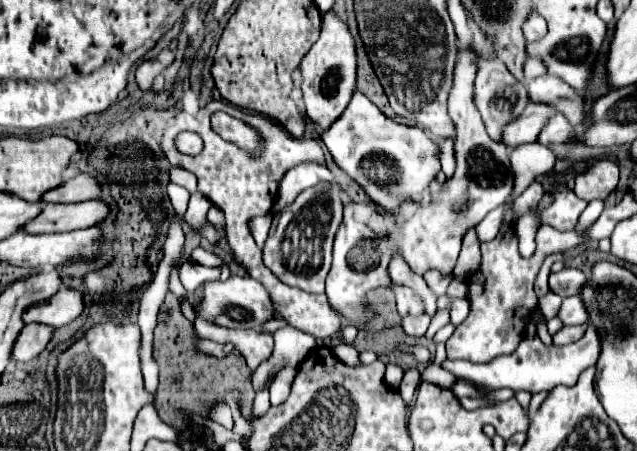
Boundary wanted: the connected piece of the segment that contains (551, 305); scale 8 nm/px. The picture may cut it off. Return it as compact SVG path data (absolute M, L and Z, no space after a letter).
M548 292L548 294L544 296L544 300L542 300L542 312L544 312L544 316L546 316L546 318L554 318L554 314L558 312L558 304L560 304L560 302L562 302L562 300L560 300L558 294Z

